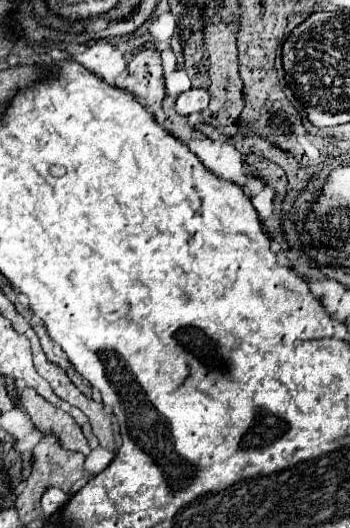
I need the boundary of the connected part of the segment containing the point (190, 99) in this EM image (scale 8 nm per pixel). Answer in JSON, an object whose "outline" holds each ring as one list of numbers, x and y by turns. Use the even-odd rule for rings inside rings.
{"outline":[[191,88,187,92,183,92,179,98,177,98,177,104,175,104,175,110,177,114,183,114,183,116,189,116,193,112,201,112,209,106,209,90,205,88]]}

